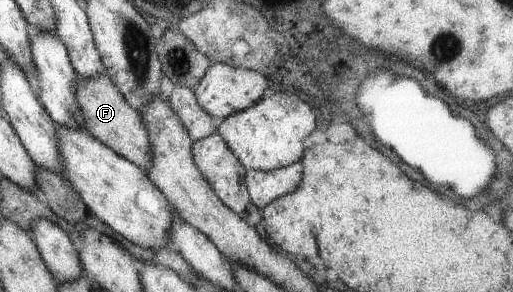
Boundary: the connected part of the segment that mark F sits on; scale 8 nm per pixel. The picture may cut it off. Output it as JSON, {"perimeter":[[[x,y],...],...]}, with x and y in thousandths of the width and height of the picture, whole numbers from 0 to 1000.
{"perimeter":[[[195,253],[183,271],[150,264],[146,281],[150,284],[146,336],[154,377],[160,384],[164,445],[222,517],[224,527],[255,551],[273,579],[290,575],[294,510],[287,442],[271,387],[242,346],[218,274],[211,260]]]}

